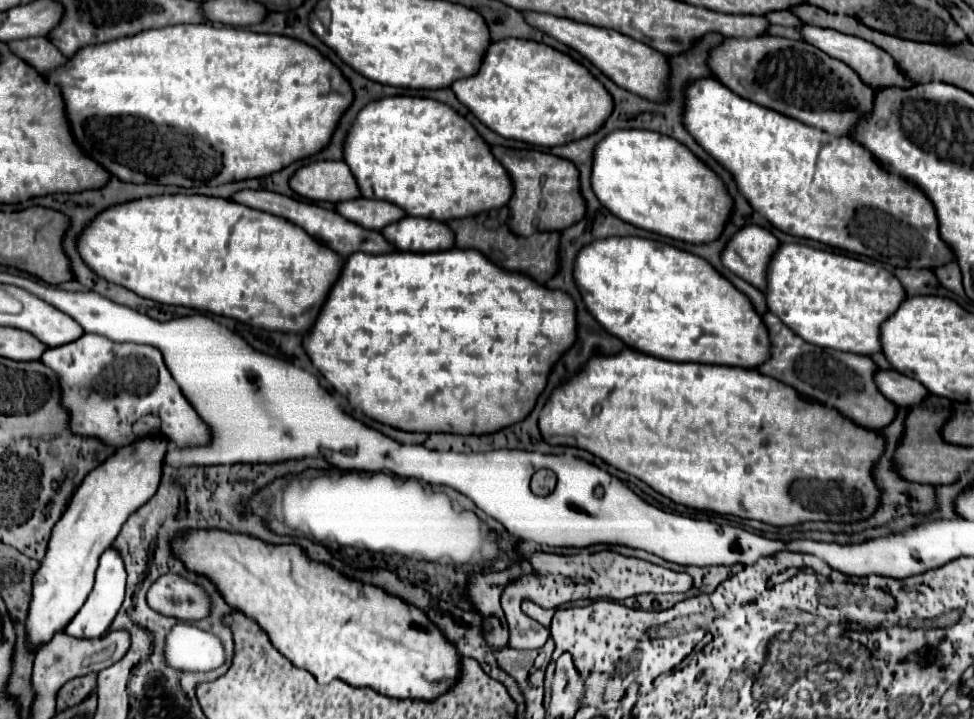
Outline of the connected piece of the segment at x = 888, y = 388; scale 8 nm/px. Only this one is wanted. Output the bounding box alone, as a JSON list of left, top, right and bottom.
[874,368,928,406]

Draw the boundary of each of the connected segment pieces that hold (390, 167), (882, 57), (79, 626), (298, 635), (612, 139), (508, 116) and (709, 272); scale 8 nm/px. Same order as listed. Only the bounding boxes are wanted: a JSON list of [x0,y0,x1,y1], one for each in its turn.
[[344,96,512,220],[798,24,912,88],[66,546,126,640],[174,530,460,700],[590,130,732,244],[450,38,612,148],[574,236,770,368]]

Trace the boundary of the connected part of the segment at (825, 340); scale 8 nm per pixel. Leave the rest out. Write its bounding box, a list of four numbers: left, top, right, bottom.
[764,244,906,354]

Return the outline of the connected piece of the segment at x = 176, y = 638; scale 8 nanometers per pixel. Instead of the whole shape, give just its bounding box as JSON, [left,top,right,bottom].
[164,622,226,672]

